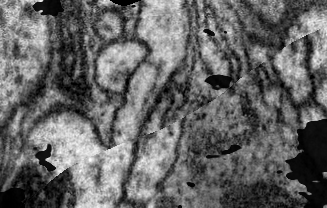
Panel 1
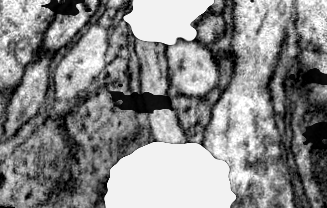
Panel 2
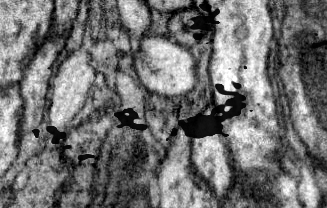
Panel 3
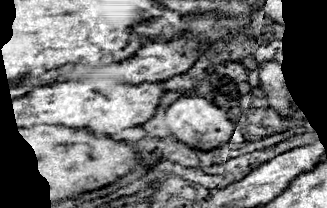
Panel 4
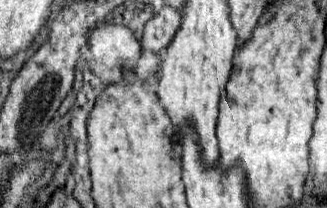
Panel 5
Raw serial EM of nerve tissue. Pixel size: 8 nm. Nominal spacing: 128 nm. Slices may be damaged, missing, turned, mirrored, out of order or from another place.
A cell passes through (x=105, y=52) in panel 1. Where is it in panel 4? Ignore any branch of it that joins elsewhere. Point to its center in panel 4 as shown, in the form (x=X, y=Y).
(x=199, y=123)

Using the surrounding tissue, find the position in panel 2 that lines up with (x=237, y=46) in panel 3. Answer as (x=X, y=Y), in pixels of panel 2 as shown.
(x=246, y=60)

